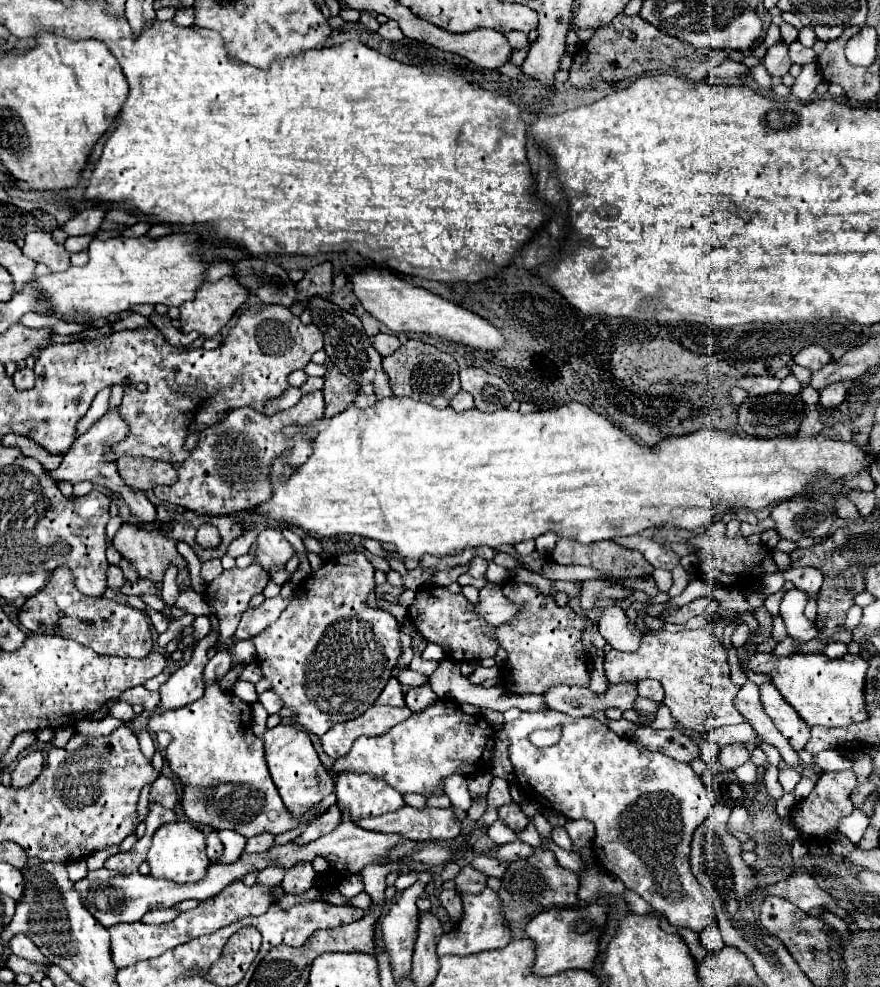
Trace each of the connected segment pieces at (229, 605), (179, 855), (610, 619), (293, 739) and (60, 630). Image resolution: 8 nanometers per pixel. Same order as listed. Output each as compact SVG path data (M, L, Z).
M251 564L247 568L231 568L231 570L223 570L223 574L219 578L215 578L213 582L207 584L207 592L205 592L205 600L207 604L215 610L215 616L217 620L221 620L221 630L219 630L219 638L217 638L217 646L219 644L227 644L233 640L233 634L237 630L237 624L239 624L239 618L243 614L243 610L249 606L249 600L263 592L263 588L267 586L269 582L269 574L259 568L257 564Z
M189 822L163 824L151 840L151 848L147 852L147 862L151 868L149 876L175 880L175 882L195 882L205 876L207 866L209 866L209 858L205 854L205 836Z
M617 604L603 606L599 616L599 632L615 650L633 652L639 648L641 632L637 630L635 622L629 622L623 608Z
M281 724L263 734L263 744L265 744L265 760L271 770L271 778L287 810L293 816L303 814L307 808L321 802L327 794L335 790L335 782L329 776L329 772L323 768L323 764L319 762L319 756L305 730L295 728L291 724Z
M59 566L51 572L43 590L29 598L19 610L19 622L33 634L53 634L67 640L75 640L93 648L97 654L109 656L133 656L143 658L153 650L151 628L147 616L129 604L119 604L103 596L83 596L75 588L75 580L67 566Z

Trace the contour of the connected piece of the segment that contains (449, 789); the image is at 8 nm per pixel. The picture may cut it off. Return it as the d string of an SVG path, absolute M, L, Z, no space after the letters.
M451 774L443 780L443 792L449 796L451 804L461 810L469 810L471 806L471 794L467 790L467 778L461 774Z

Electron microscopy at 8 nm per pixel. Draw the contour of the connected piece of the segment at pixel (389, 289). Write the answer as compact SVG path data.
M369 266L367 270L353 272L351 284L353 284L355 296L367 308L367 312L371 312L379 322L383 322L391 332L415 332L415 334L441 336L449 342L457 342L475 350L485 350L485 352L501 350L507 344L505 336L493 324L479 318L477 314L457 306L455 302L443 300L441 296L425 288L405 284L401 278L395 278L391 274L381 274L373 266Z

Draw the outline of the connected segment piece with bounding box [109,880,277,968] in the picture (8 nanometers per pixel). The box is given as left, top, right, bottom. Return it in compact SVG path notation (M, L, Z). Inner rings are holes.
M235 880L235 884L229 884L227 888L223 888L219 892L219 896L209 898L199 902L199 906L195 910L187 910L183 914L179 914L175 920L167 922L167 924L143 924L143 922L133 922L133 924L115 924L109 928L111 934L111 958L115 962L117 968L127 968L139 960L147 960L147 958L155 958L159 954L163 954L169 948L175 948L179 944L185 944L193 938L199 938L203 934L211 934L217 932L219 928L243 918L243 916L259 916L263 914L275 900L273 896L277 894L275 888L271 886L263 886L263 884L255 884L255 886L245 886L241 880Z

